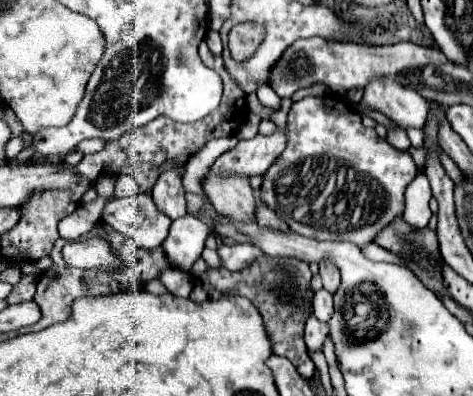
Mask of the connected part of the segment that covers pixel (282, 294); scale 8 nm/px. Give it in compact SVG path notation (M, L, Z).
M259 256L247 270L241 270L237 274L233 272L221 272L217 268L207 268L203 274L195 276L193 280L193 292L191 300L203 302L203 300L215 300L221 294L239 294L247 296L259 314L265 320L267 334L273 340L273 354L289 358L295 368L305 376L311 378L315 372L315 364L309 358L309 352L305 348L303 340L303 328L305 320L309 318L313 290L311 290L311 270L307 262L301 262L297 258L263 258Z

